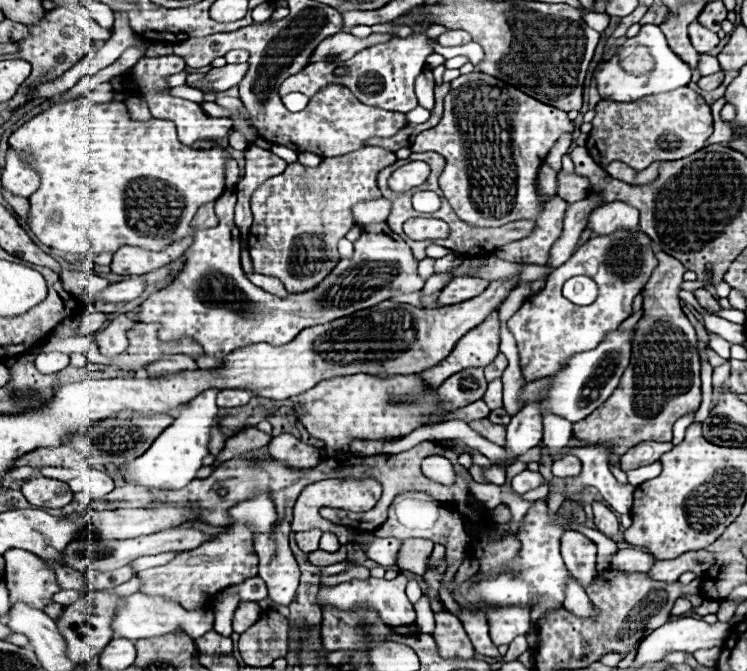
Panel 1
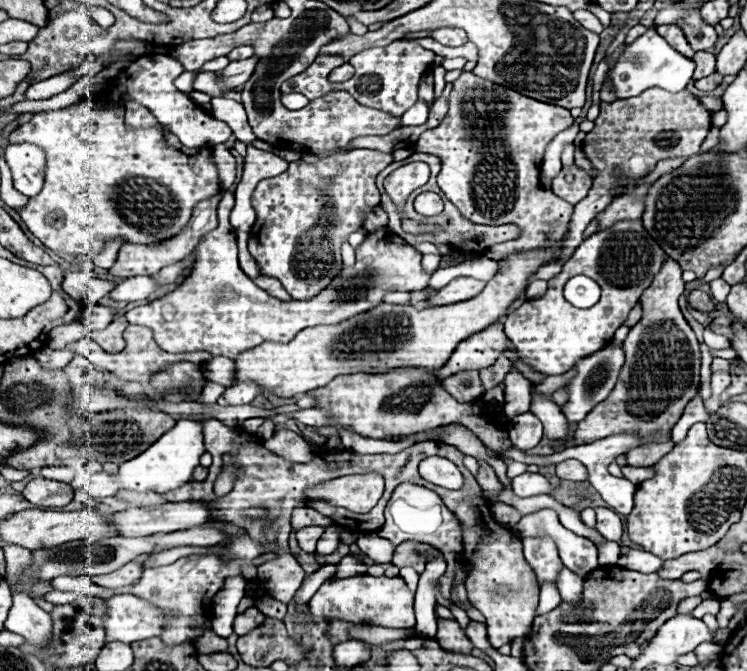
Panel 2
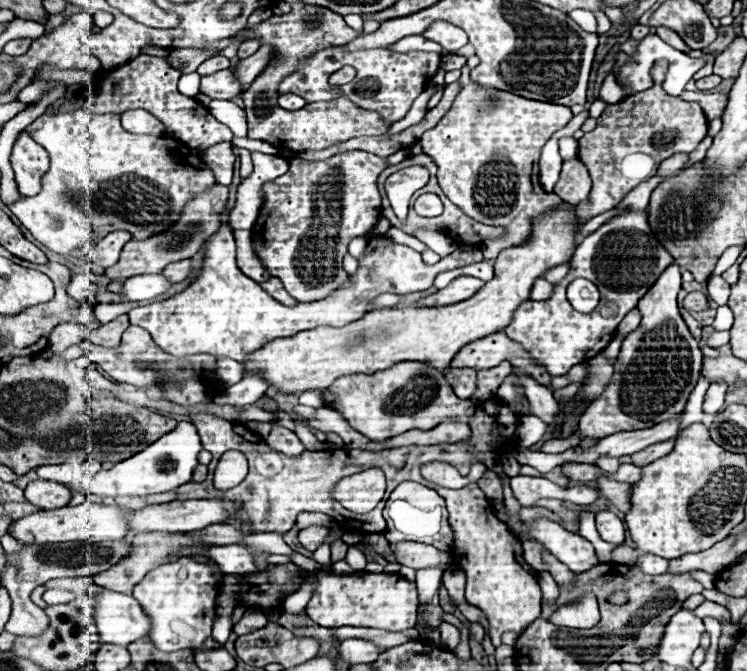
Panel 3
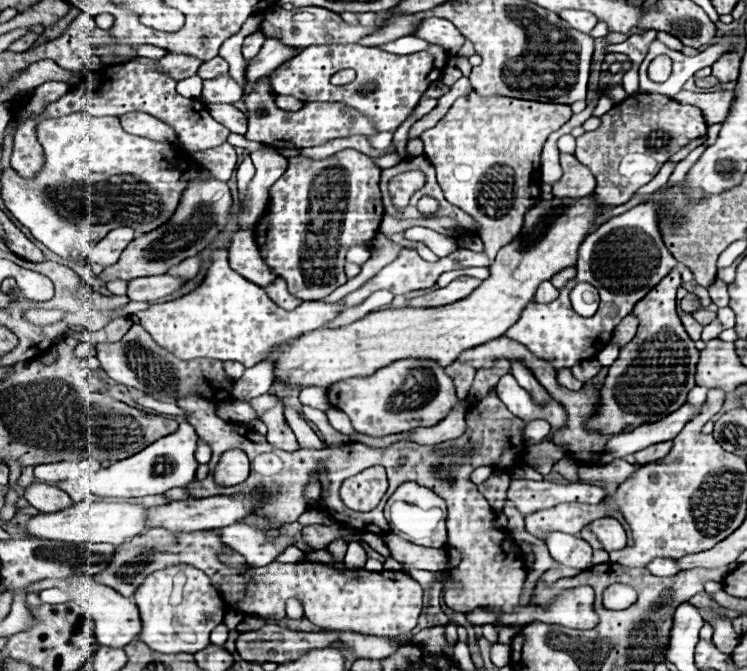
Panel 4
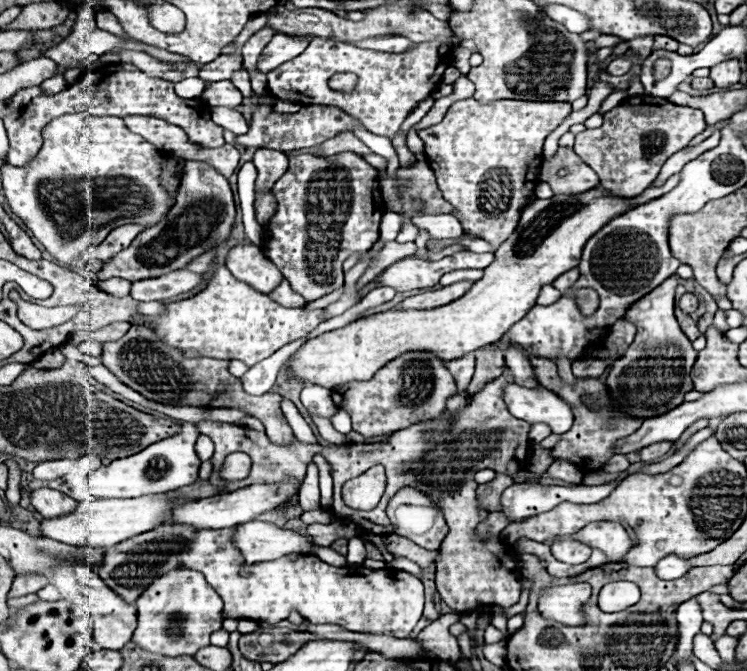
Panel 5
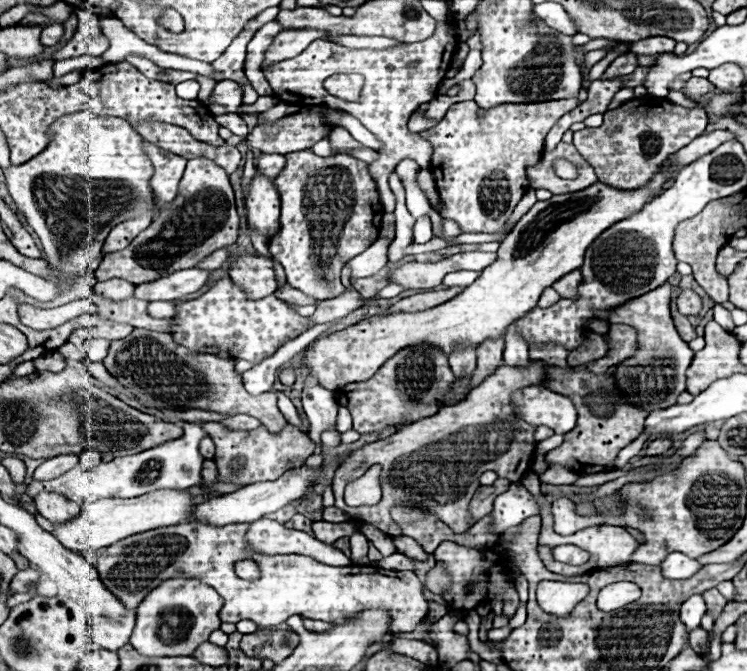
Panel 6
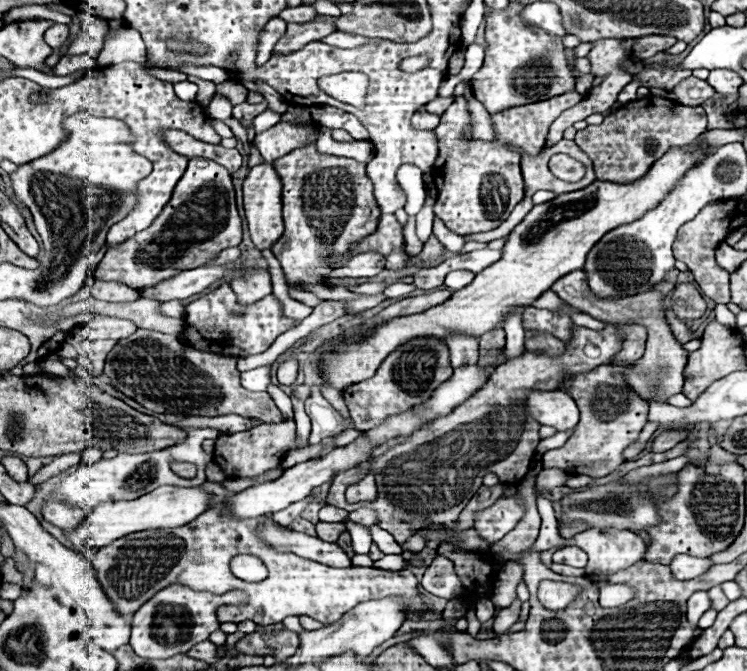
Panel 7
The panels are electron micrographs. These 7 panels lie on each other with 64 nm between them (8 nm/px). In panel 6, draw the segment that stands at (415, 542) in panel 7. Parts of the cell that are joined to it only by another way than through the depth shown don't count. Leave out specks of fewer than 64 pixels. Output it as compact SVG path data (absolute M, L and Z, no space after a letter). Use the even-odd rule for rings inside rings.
M400 536L400 538L392 538L392 540L396 546L396 552L400 552L412 560L425 561L429 556L418 542L414 542L408 536Z

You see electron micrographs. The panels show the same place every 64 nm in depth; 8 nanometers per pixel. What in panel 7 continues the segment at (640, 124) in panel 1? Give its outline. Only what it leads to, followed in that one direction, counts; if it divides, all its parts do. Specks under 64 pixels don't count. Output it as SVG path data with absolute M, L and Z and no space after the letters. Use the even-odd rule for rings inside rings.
M646 96L632 100L620 110L606 114L600 126L576 132L574 142L588 154L598 180L630 184L640 180L666 150L682 148L706 132L706 112L702 106L682 106L668 98Z

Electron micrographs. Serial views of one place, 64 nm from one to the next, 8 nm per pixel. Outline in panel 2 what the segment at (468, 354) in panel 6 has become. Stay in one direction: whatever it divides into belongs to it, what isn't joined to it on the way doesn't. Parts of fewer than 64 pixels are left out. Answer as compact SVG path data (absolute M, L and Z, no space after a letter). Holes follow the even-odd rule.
M464 370L442 380L442 388L458 402L474 402L484 394L484 386L478 370Z

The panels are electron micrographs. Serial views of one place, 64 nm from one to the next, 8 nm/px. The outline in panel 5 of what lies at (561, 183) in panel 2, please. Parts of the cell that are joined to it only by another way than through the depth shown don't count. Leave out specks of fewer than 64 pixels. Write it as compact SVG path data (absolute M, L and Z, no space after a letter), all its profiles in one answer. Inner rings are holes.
M558 148L556 156L542 164L538 178L540 182L548 182L554 194L560 196L534 200L522 210L516 232L496 250L494 262L484 270L484 276L470 292L456 302L432 310L392 308L360 318L340 330L320 334L318 338L308 338L286 364L292 378L334 388L352 380L370 380L386 362L406 352L426 350L442 358L442 362L450 362L500 340L506 330L536 304L544 284L552 284L560 274L578 266L588 238L630 208L630 200L614 198L598 188L600 182L594 170L590 170L590 166L586 166L570 148ZM560 168L568 168L568 176L556 176Z

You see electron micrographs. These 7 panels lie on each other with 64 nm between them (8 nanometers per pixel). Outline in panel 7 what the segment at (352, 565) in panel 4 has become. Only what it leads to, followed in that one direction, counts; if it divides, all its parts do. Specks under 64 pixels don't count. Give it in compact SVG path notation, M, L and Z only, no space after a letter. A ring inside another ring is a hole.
M344 520L350 536L352 536L352 548L356 554L368 554L370 552L370 544L372 544L372 538L370 538L370 532L366 526L360 526L356 522L350 522L350 520Z

